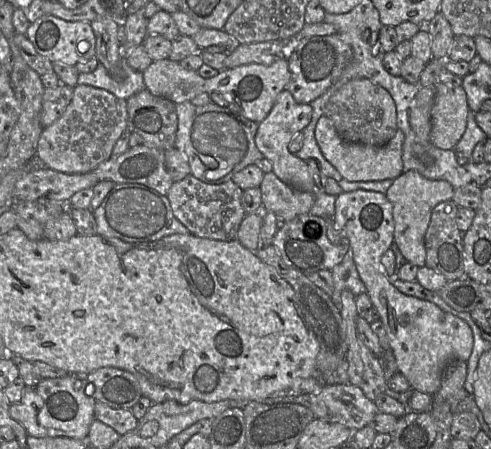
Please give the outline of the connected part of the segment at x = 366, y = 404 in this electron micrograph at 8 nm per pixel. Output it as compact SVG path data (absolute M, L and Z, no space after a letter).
M352 384L326 385L310 395L310 410L315 418L339 423L351 430L368 425L379 412L373 401Z

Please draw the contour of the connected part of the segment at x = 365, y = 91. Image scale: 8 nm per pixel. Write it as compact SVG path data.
M366 78L348 81L329 99L324 115L333 123L338 135L346 142L374 147L386 145L396 134L397 110L390 93Z

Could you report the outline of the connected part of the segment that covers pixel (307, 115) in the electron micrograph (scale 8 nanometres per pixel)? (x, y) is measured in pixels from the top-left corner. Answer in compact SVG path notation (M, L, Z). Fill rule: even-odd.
M284 89L279 93L276 101L267 115L259 123L255 136L255 144L264 158L272 164L272 172L285 184L305 192L316 191L316 186L308 168L307 162L296 157L289 151L289 143L292 138L310 123L312 118L312 107L310 104L300 104L295 101L292 94Z

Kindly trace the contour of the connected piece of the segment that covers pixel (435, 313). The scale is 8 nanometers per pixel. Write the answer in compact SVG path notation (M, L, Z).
M365 190L343 192L336 196L333 222L341 237L349 243L358 274L386 329L399 372L407 378L414 391L434 395L441 386L445 368L455 360L468 361L473 348L471 328L464 320L443 311L434 303L401 293L383 271L381 258L394 242L393 206L385 194Z

